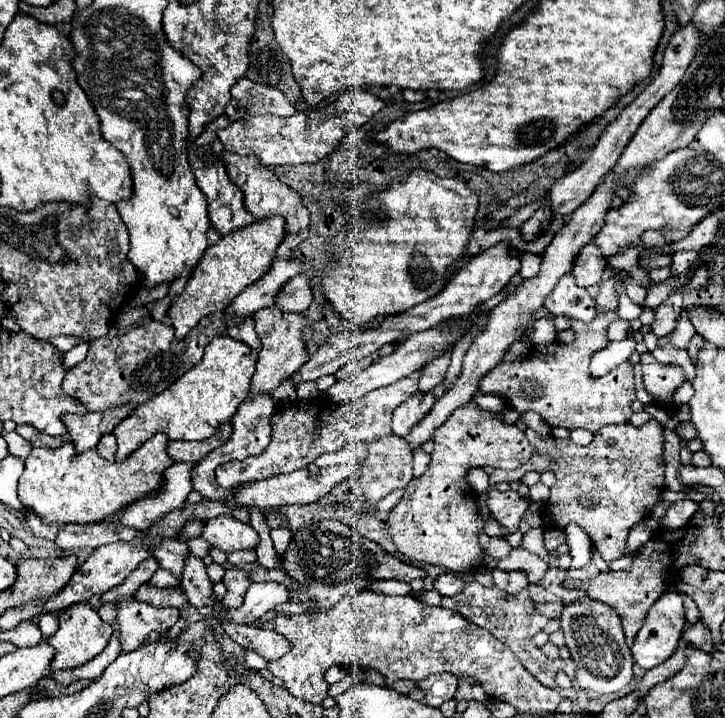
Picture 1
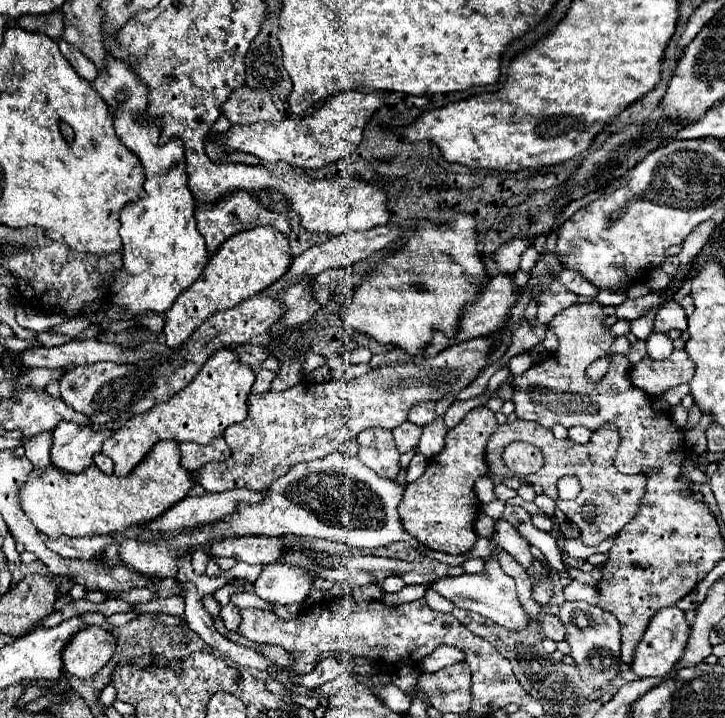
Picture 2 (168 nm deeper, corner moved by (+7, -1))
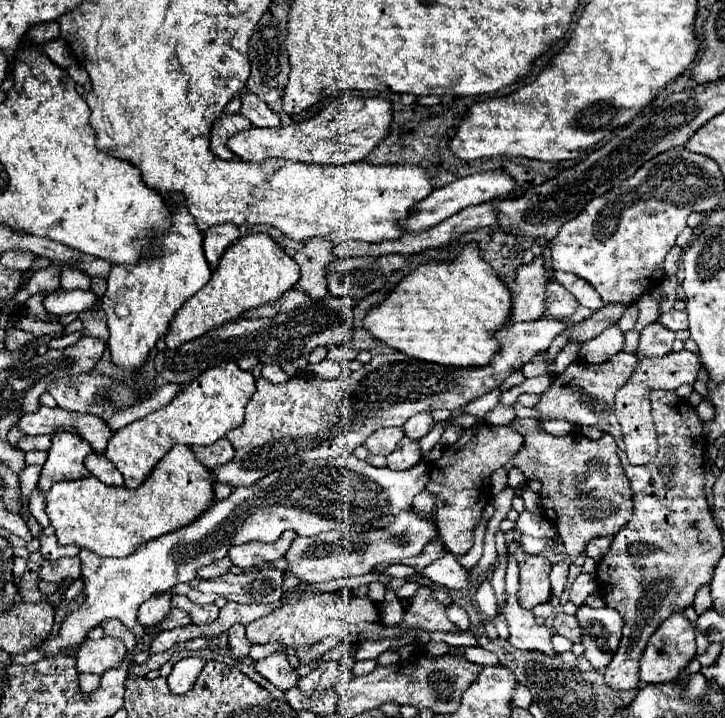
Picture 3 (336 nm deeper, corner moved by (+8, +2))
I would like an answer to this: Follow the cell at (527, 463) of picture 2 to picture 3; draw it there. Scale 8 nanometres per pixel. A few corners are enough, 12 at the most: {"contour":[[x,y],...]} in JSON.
{"contour":[[476,424],[430,480],[448,552],[474,544],[488,476],[522,446],[510,426]]}

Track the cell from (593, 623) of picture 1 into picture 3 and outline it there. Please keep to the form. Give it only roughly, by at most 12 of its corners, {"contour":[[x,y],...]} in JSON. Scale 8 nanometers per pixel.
{"contour":[[578,606],[582,656],[604,670],[618,650],[622,616]]}

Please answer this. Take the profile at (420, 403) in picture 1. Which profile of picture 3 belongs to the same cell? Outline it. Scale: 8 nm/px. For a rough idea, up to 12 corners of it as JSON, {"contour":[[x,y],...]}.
{"contour":[[404,436],[388,456],[390,470],[420,462],[420,442]]}

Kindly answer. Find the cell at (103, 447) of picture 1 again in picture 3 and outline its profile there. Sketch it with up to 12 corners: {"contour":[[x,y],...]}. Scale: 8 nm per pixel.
{"contour":[[104,454],[84,464],[104,484],[120,486],[122,474]]}

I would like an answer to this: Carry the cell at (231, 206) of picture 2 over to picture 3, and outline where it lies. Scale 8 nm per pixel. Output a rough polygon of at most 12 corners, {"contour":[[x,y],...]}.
{"contour":[[230,222],[204,232],[204,252],[216,268],[222,252],[232,244],[240,228]]}

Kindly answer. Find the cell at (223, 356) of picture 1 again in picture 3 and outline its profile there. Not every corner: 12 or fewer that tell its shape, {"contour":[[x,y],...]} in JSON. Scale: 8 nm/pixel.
{"contour":[[236,362],[114,432],[106,458],[138,488],[174,444],[208,446],[256,390]]}

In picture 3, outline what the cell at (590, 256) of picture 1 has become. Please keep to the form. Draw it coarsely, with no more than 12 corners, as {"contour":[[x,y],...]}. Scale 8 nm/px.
{"contour":[[554,272],[574,298],[592,310],[604,306],[596,290],[576,274]]}

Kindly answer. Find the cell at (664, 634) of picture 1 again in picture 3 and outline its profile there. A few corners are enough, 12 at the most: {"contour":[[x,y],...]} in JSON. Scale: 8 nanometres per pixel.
{"contour":[[672,614],[650,636],[640,680],[672,682],[696,654],[696,630]]}

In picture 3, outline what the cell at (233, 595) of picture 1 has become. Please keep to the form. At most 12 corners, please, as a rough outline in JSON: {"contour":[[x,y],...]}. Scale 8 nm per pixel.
{"contour":[[234,624],[228,630],[228,644],[236,658],[248,656],[250,642],[244,626]]}

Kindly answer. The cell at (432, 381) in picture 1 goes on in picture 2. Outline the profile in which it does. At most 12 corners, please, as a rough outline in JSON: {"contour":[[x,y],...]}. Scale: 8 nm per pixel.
{"contour":[[433,403],[415,405],[409,421],[425,427],[437,419]]}

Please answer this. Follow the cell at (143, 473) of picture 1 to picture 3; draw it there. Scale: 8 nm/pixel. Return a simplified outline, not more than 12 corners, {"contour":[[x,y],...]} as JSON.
{"contour":[[184,444],[138,488],[56,482],[60,546],[128,556],[190,524],[214,476]]}

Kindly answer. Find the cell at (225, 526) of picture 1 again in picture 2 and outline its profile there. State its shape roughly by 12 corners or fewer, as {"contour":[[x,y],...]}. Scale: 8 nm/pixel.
{"contour":[[281,537],[215,541],[211,555],[267,565],[283,555]]}

